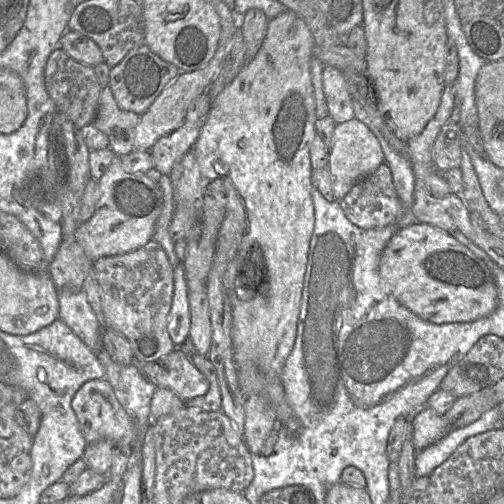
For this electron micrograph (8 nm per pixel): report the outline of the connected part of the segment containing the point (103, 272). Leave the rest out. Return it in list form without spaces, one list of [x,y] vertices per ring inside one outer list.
[[[154,240],[125,254],[101,257],[93,263],[100,287],[101,323],[122,334],[130,343],[134,362],[160,359],[176,348],[167,328],[174,278],[173,266]]]

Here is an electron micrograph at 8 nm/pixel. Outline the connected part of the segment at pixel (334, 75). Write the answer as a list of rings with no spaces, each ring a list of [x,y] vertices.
[[[325,65],[322,70],[322,85],[329,116],[336,124],[354,118],[352,97],[349,94],[342,71]]]

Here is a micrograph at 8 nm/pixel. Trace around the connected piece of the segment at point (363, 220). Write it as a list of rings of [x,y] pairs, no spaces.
[[[384,162],[372,174],[355,183],[339,203],[349,221],[367,230],[393,225],[404,213],[393,185],[391,170]]]

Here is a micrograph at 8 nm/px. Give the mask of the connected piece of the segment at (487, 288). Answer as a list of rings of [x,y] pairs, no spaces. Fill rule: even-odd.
[[[415,222],[396,232],[384,248],[379,276],[387,289],[412,313],[433,324],[466,323],[490,315],[497,307],[497,288],[488,267],[450,233]]]

